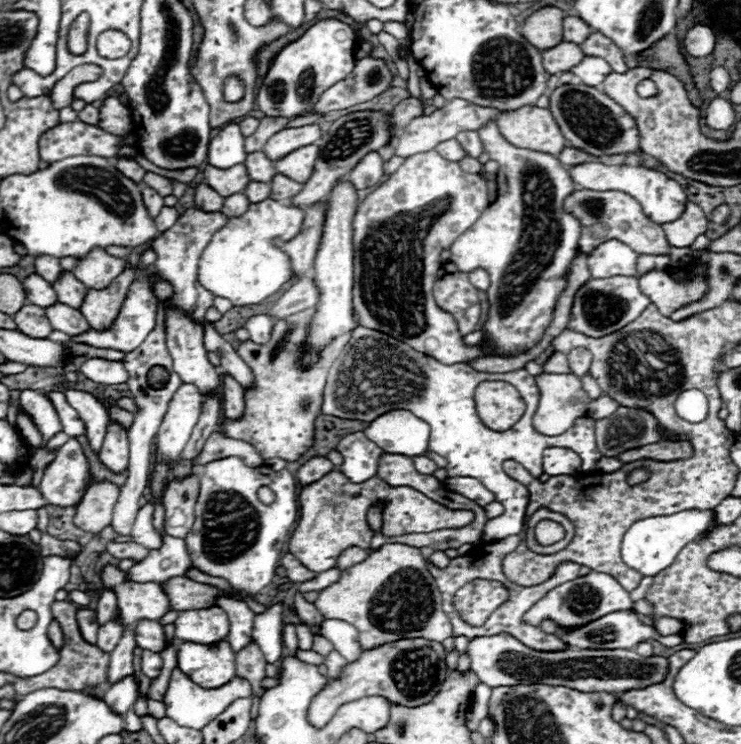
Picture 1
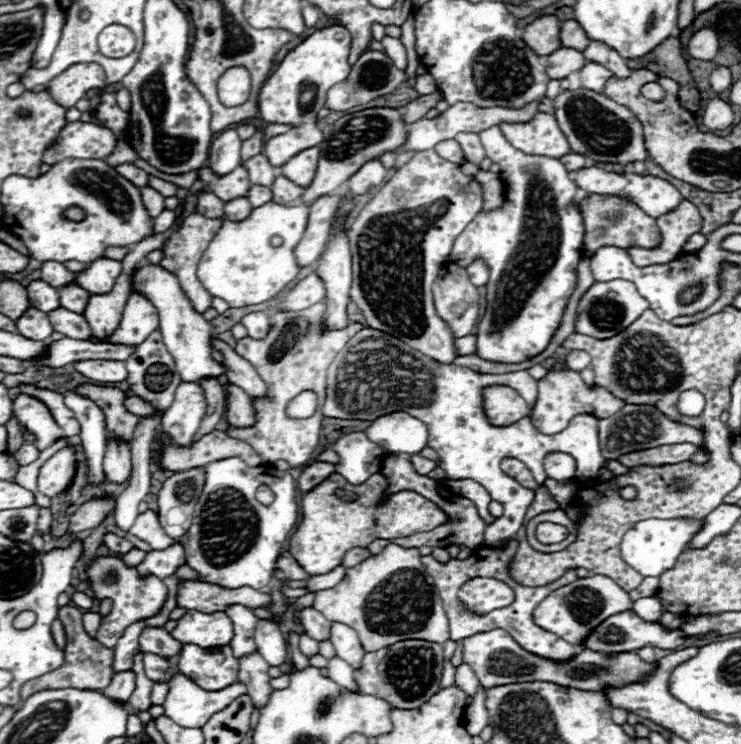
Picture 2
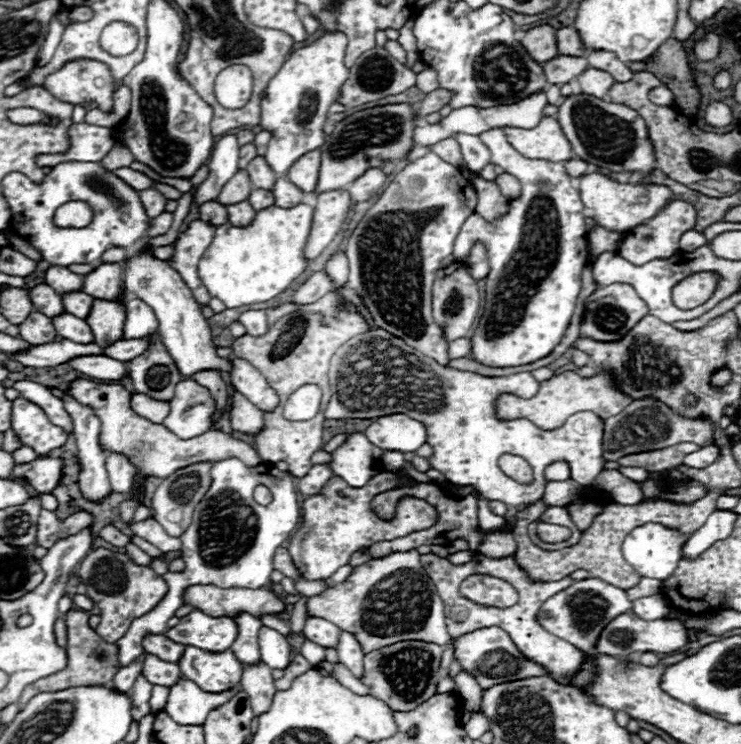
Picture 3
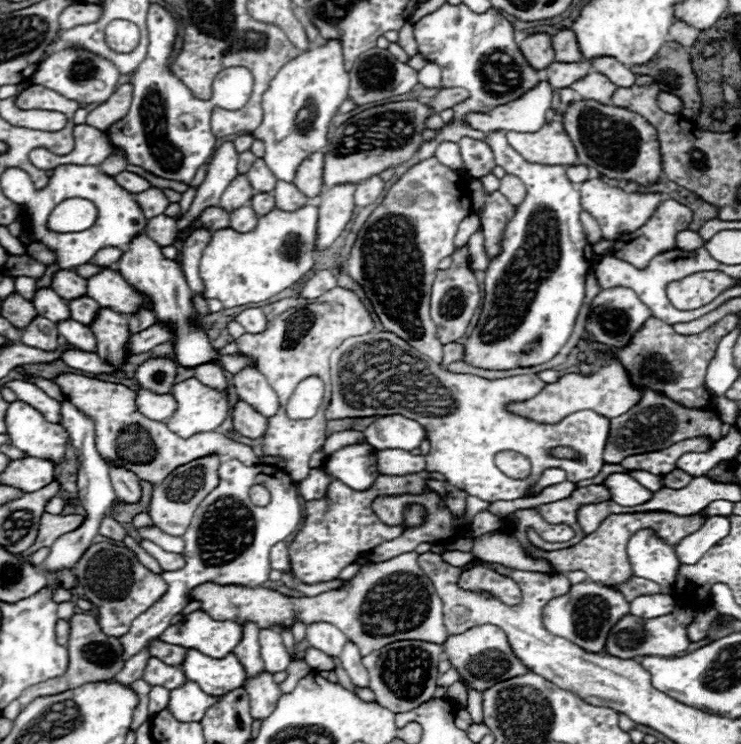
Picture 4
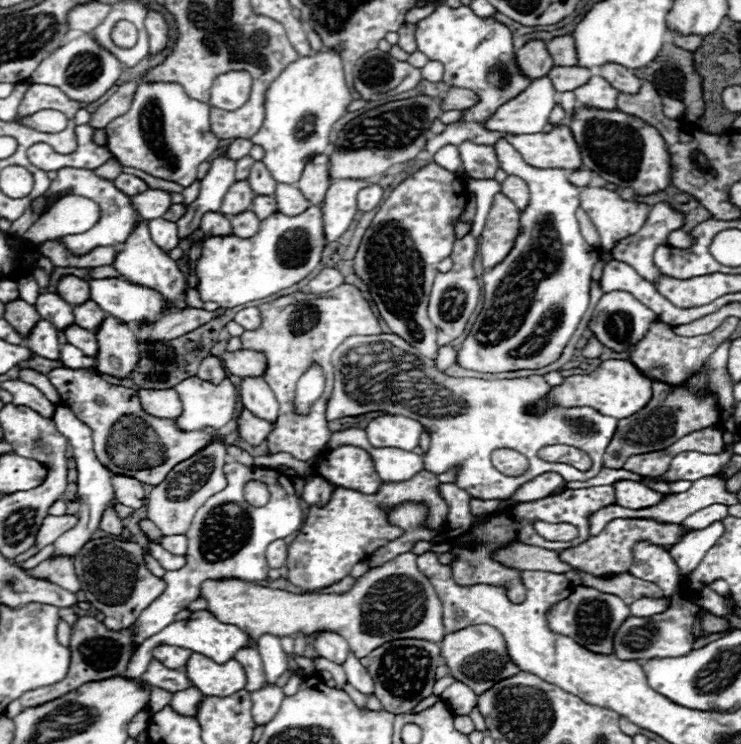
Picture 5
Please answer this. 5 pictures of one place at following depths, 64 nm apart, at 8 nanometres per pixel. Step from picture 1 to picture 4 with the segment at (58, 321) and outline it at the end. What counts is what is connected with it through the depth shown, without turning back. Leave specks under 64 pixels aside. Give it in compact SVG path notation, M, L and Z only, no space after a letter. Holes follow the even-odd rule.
M64 320L64 324L58 324L58 334L66 338L68 344L84 350L84 352L96 352L96 338L90 328L84 324L78 324L76 320Z

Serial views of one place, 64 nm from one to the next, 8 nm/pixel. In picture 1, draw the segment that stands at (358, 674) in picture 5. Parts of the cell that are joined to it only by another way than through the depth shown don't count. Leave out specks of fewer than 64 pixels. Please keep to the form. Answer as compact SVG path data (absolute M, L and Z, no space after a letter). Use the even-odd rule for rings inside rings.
M324 620L322 636L334 644L334 650L348 662L356 662L362 654L358 644L358 630L342 620Z

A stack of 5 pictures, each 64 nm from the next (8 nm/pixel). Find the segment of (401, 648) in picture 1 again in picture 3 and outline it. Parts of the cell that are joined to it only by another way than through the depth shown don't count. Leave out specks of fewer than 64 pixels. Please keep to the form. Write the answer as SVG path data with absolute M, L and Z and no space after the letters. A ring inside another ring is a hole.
M406 640L402 644L390 644L390 648L380 648L378 652L370 652L364 656L364 678L362 682L370 688L370 695L382 700L394 712L408 712L414 710L418 704L426 702L436 694L436 686L442 678L440 658L444 648L438 644L424 644L420 640Z

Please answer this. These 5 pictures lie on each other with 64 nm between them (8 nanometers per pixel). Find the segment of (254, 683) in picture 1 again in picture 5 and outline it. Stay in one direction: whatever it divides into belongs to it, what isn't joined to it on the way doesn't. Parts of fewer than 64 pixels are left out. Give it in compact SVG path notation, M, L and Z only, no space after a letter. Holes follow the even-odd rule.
M266 684L266 688L252 692L252 720L256 726L268 724L280 710L284 692L278 686Z

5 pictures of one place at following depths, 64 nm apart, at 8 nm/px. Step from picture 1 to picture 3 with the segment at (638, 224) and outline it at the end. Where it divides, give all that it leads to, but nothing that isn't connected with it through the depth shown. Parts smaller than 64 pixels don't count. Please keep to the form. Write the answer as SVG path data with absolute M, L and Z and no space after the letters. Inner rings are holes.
M598 226L594 232L588 234L588 248L590 248L590 254L592 256L598 256L602 252L608 252L608 250L616 250L622 242L624 234L614 234L614 232L606 232L602 226Z

